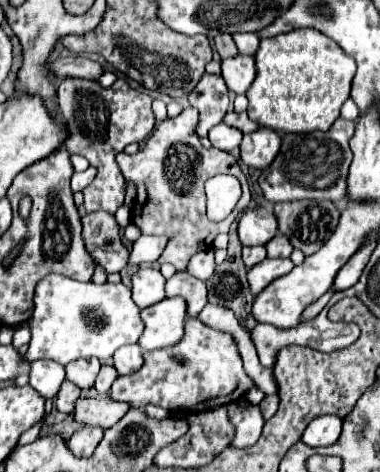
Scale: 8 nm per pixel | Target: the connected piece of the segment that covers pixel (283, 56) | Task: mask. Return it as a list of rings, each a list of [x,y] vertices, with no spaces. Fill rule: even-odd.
[[[294,29],[278,37],[262,39],[256,51],[256,67],[254,55],[248,57],[238,53],[236,57],[222,61],[222,77],[228,89],[246,93],[250,101],[248,117],[262,127],[284,133],[328,131],[340,117],[340,107],[350,97],[354,73],[354,59],[316,29]]]

